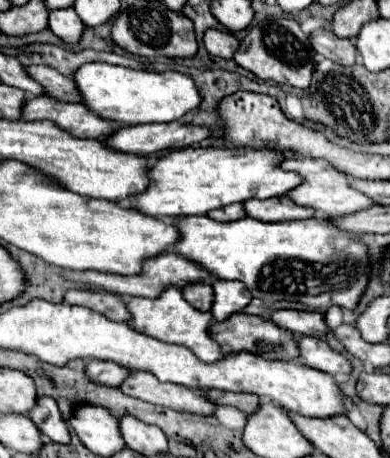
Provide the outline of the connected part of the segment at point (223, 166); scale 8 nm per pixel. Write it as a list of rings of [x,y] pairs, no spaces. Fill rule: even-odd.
[[[185,147],[169,151],[165,157],[159,157],[149,167],[149,185],[141,195],[131,195],[133,209],[145,213],[151,217],[163,218],[179,215],[205,215],[211,209],[225,207],[235,201],[247,201],[247,199],[267,199],[285,195],[293,187],[301,183],[301,177],[295,173],[287,173],[279,169],[279,159],[285,159],[287,153],[275,153],[275,151],[257,151],[257,149],[227,149],[227,147]]]

